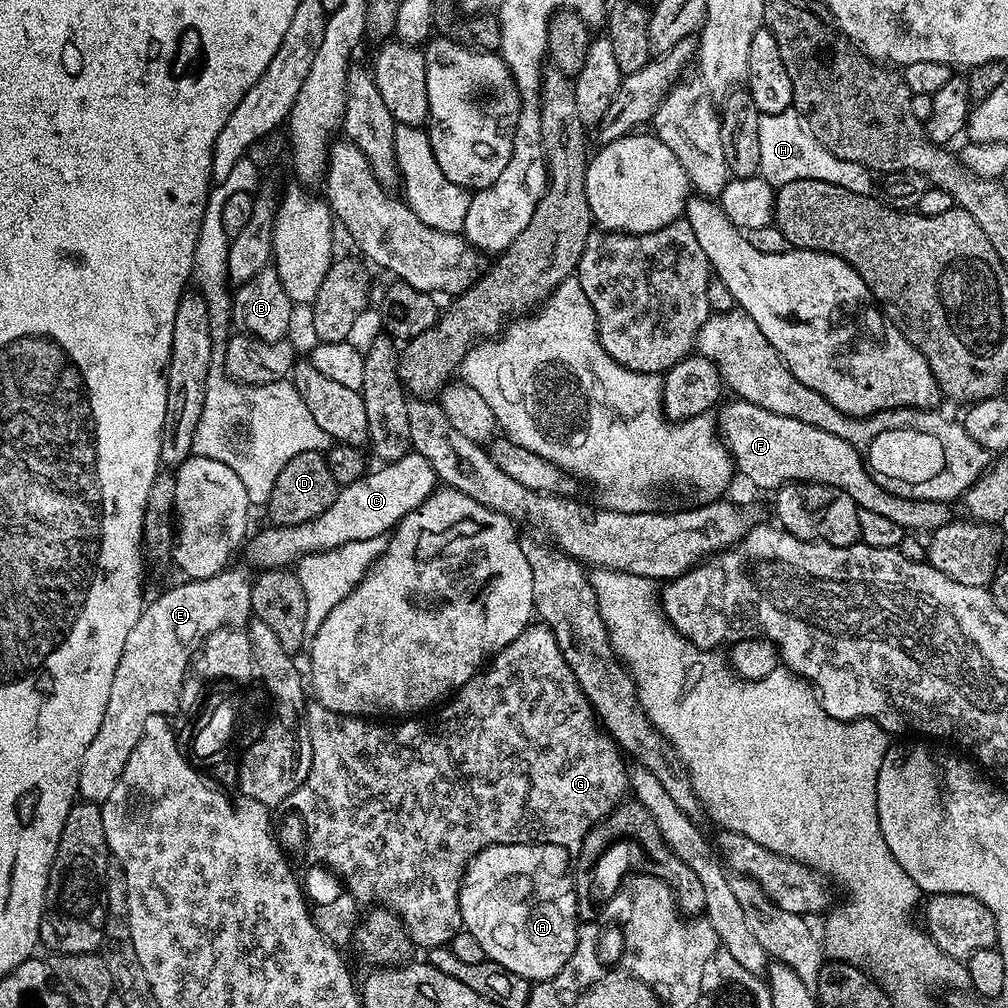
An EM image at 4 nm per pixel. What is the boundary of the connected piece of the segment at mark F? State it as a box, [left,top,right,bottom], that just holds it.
[718,398,953,534]

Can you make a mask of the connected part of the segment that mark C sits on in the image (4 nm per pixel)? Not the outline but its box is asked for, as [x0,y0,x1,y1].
[248,450,438,570]

